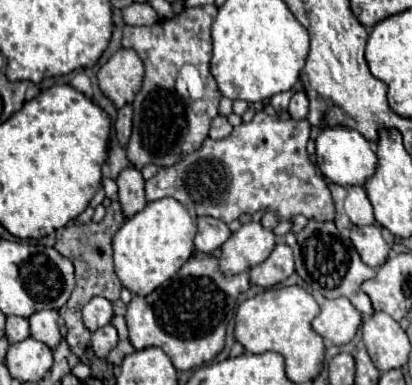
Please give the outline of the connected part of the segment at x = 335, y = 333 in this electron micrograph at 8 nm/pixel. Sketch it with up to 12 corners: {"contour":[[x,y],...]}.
{"contour":[[349,299],[321,305],[313,329],[333,345],[355,337],[361,315]]}

